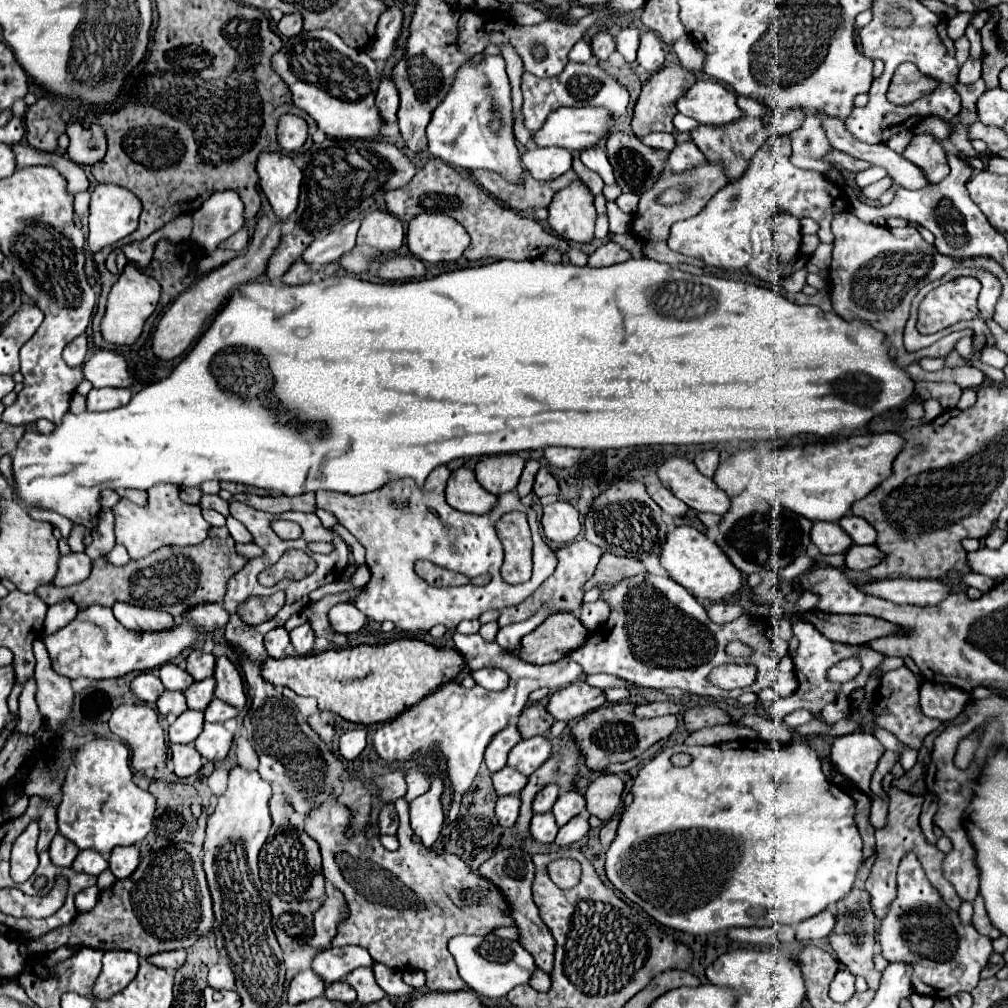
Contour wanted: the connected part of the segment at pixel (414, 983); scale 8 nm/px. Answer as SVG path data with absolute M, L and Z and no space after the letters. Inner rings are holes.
M406 970L404 972L404 982L412 988L424 988L426 986L426 976L420 970Z

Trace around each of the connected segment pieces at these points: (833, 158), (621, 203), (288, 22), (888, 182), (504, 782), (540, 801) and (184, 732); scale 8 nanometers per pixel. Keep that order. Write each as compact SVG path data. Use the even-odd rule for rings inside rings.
M832 150L830 154L828 154L828 158L826 158L828 162L832 162L838 170L850 170L850 172L862 172L862 170L866 170L870 164L868 162L864 162L864 160L856 160L856 158L850 158L848 154L844 154L844 152L838 152L838 150Z
M634 192L622 193L622 196L616 198L616 204L624 213L634 215L637 211L639 198L638 192L636 194ZM628 198L632 198L632 200L628 200Z
M284 14L284 18L278 22L278 30L284 36L296 36L302 30L302 16L298 14Z
M885 176L882 180L862 189L862 194L870 200L879 200L880 197L892 186L892 180Z
M504 766L502 770L492 774L492 782L494 782L496 794L506 796L506 794L518 794L526 786L528 778L522 772L518 772L510 766Z
M546 784L536 794L536 798L532 802L532 810L534 812L548 812L548 810L552 810L552 806L554 806L554 802L558 798L558 792L560 792L560 788L556 784Z
M186 710L176 718L176 722L170 724L170 742L174 744L190 744L198 738L204 724L204 712L198 710Z

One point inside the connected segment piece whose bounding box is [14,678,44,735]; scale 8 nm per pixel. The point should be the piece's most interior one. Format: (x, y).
(30, 719)

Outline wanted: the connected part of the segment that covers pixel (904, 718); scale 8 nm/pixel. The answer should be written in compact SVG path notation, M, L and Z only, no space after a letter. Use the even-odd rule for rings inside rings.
M902 666L898 670L890 670L888 674L882 676L882 684L878 686L876 700L872 704L872 714L874 714L876 724L880 728L892 732L906 748L912 748L912 750L920 750L924 736L940 726L940 720L928 718L922 714L918 698L920 698L920 680L910 668Z

